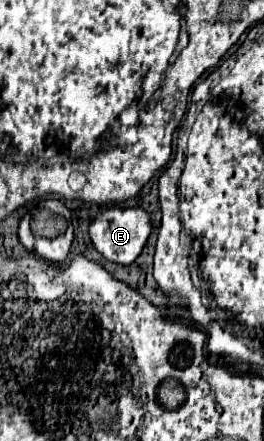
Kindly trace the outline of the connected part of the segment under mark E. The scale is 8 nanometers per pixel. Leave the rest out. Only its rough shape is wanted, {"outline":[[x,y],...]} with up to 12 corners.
{"outline":[[110,207],[88,235],[104,259],[134,263],[152,219],[142,207]]}

